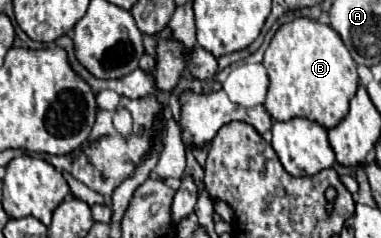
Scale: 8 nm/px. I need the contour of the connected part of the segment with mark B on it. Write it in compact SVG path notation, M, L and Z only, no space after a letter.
M303 16L279 26L265 50L263 66L269 74L267 112L275 120L301 116L315 120L325 128L333 128L349 112L349 102L359 86L357 64L341 36L329 24Z

